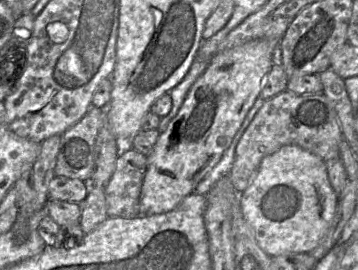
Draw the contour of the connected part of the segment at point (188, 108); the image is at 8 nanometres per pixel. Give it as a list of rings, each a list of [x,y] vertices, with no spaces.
[[[256,39],[212,58],[147,156],[140,196],[141,215],[166,213],[176,208],[219,162],[260,96],[266,76],[278,59],[279,44],[280,41]]]

